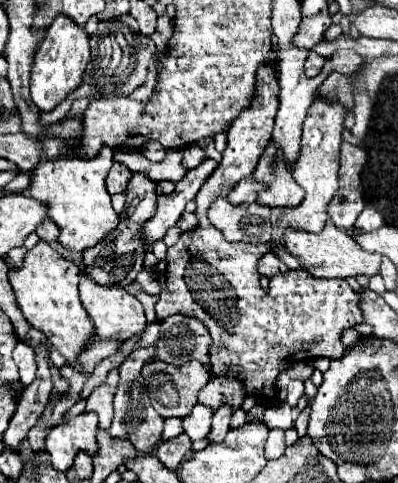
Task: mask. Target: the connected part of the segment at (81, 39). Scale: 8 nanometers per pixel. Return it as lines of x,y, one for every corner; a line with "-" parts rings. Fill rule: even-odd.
58,16
52,28
46,30
46,36
34,56
34,68
30,74
30,96
40,112
54,110
60,102
68,98
68,94
72,94
82,84
88,60
90,46
84,28
80,28
66,16

